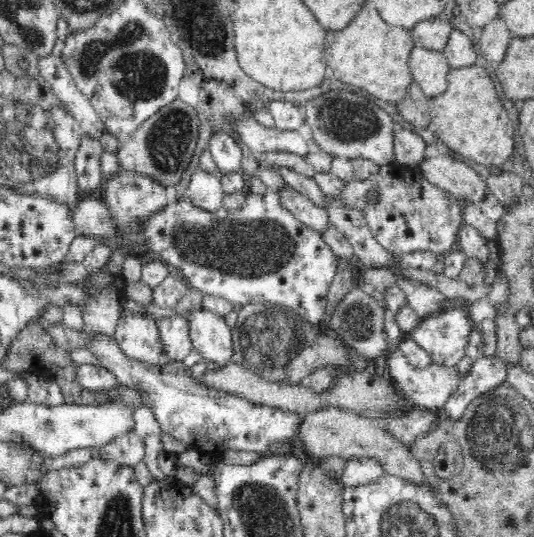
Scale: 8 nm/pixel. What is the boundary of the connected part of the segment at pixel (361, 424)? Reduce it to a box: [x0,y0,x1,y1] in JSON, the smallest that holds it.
[296,407,426,485]

